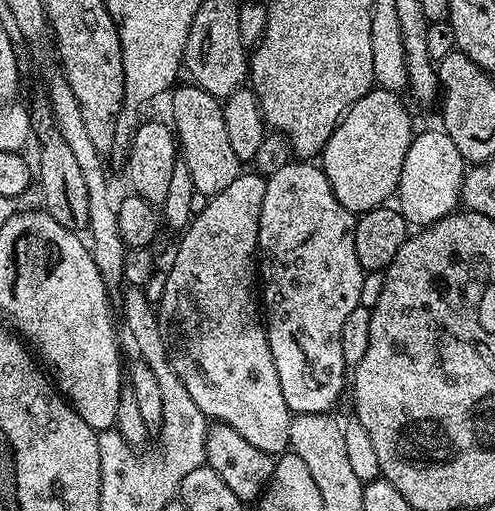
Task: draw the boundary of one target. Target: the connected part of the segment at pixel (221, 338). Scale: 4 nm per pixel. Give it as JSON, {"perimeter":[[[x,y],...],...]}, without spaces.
{"perimeter":[[[240,173],[224,193],[209,196],[206,207],[191,218],[189,226],[181,232],[182,240],[178,243],[178,252],[174,255],[174,264],[166,275],[166,284],[162,287],[162,300],[157,300],[158,326],[162,328],[162,336],[166,342],[166,355],[170,358],[172,369],[180,377],[184,389],[188,389],[188,397],[196,401],[196,405],[206,414],[207,420],[217,421],[236,429],[244,441],[256,445],[264,454],[277,457],[289,448],[290,421],[292,412],[284,401],[284,389],[280,389],[280,377],[276,377],[276,361],[272,361],[272,349],[268,345],[266,324],[260,310],[260,295],[256,290],[256,256],[258,255],[258,230],[260,229],[260,209],[264,205],[264,189],[266,181],[257,173]]]}

